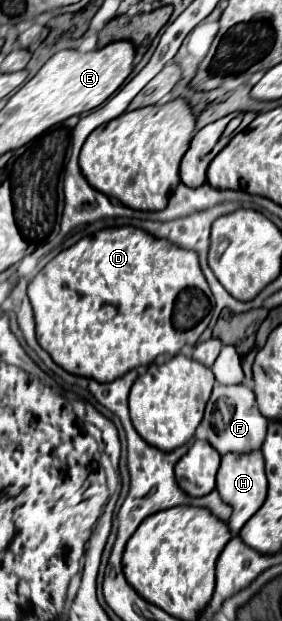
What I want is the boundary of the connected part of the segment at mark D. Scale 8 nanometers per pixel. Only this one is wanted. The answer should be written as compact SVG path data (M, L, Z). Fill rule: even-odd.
M122 226L122 228L106 228L100 230L94 236L86 236L80 242L76 242L74 246L70 246L68 250L62 250L54 260L50 260L28 284L28 298L30 304L34 308L34 316L36 316L36 338L40 342L40 346L52 356L52 360L62 366L64 370L68 370L70 374L78 374L78 376L86 376L86 378L94 378L96 382L112 382L116 378L120 378L122 374L126 374L128 370L136 368L136 366L146 366L150 362L154 362L156 356L160 354L170 354L176 356L186 344L196 344L198 338L202 336L202 332L208 328L210 320L212 320L212 306L214 306L214 298L212 292L208 288L208 282L198 266L198 254L194 250L184 250L178 246L172 246L172 242L164 242L164 238L152 238L152 234L134 228L134 226Z

